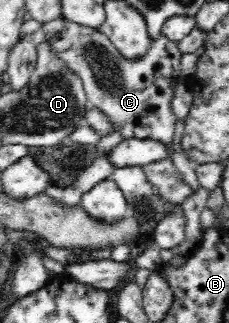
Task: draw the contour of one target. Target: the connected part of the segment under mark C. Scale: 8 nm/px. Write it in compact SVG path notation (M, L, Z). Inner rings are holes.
M64 17L44 21L41 26L44 31L44 42L48 42L52 54L60 58L66 69L74 72L82 80L82 87L89 105L101 109L111 119L115 130L119 128L124 139L158 140L170 151L172 137L174 137L174 125L176 125L170 101L172 101L174 85L181 79L180 58L184 54L180 51L177 42L166 36L160 36L151 42L150 49L141 60L132 61L122 57L122 54L99 28L81 26Z

